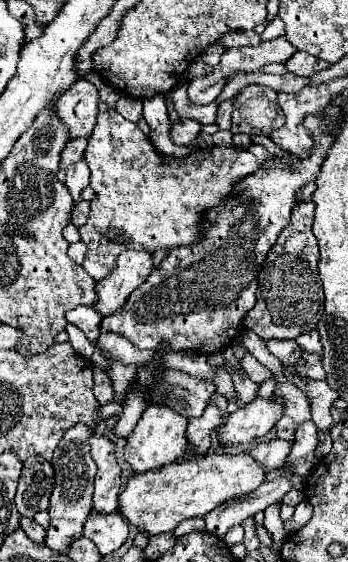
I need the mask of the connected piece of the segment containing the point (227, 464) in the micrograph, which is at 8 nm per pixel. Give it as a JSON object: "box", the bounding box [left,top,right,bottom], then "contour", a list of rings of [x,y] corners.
{"box":[119,452,265,536],"contour":[[[209,452],[203,460],[187,460],[171,468],[133,474],[119,494],[119,512],[143,534],[157,536],[171,532],[187,518],[203,518],[219,504],[241,498],[257,490],[265,480],[265,472],[249,458],[249,454],[215,454]]]}

